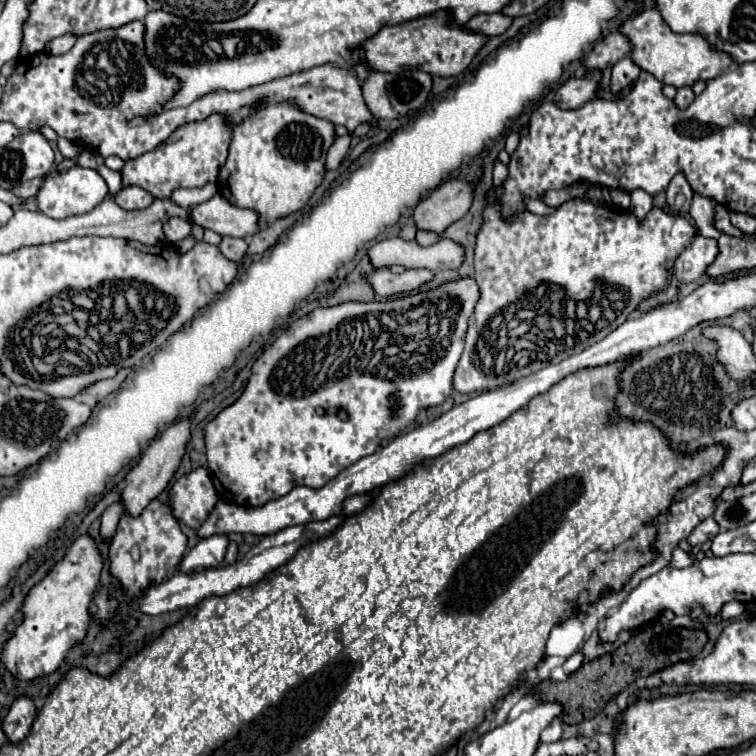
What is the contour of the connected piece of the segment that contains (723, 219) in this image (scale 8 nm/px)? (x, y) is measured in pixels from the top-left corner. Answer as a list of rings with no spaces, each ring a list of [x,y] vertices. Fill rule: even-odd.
[[[722,204],[716,206],[714,226],[716,226],[716,230],[720,230],[722,234],[728,234],[728,236],[734,236],[734,238],[744,238],[744,236],[746,236],[740,228],[732,226],[732,222],[730,222],[730,212],[728,212]]]

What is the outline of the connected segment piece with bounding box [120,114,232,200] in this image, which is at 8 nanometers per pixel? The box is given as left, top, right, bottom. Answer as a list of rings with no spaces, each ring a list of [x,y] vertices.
[[[212,114],[208,120],[186,124],[184,128],[172,132],[172,136],[164,144],[156,146],[156,150],[128,160],[120,170],[122,188],[140,186],[158,200],[168,200],[176,188],[200,188],[206,182],[216,182],[218,170],[228,156],[230,138],[232,130],[224,124],[222,116],[216,114]]]

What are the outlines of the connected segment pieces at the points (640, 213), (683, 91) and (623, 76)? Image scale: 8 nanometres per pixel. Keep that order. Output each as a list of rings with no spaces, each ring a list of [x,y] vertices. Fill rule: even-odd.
[[[630,192],[632,202],[630,202],[630,212],[642,222],[646,218],[646,214],[652,210],[652,196],[648,196],[646,192]]]
[[[684,86],[684,88],[678,88],[678,94],[676,94],[674,102],[676,102],[678,108],[688,108],[688,104],[692,104],[694,96],[696,96],[696,94],[692,92],[692,88],[690,88],[690,86]]]
[[[622,58],[622,60],[612,68],[610,92],[612,92],[612,94],[618,94],[624,86],[628,86],[630,82],[634,82],[638,74],[640,74],[640,68],[636,68],[636,64],[630,62],[630,58]]]

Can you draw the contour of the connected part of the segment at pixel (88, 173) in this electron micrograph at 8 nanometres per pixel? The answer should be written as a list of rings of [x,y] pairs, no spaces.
[[[74,166],[70,170],[56,172],[54,176],[44,178],[44,182],[36,194],[36,206],[40,212],[44,212],[50,218],[68,218],[68,216],[90,212],[106,196],[108,196],[108,186],[96,170]]]

